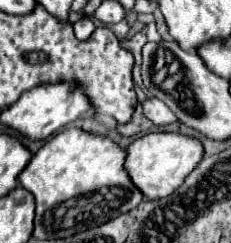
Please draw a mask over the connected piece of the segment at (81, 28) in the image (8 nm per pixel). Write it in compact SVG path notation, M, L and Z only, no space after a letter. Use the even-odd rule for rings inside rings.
M80 18L80 20L76 20L76 22L72 24L72 28L74 28L76 38L84 40L84 38L88 38L88 34L92 34L92 30L94 30L96 26L92 24L92 20L90 20L90 18Z

